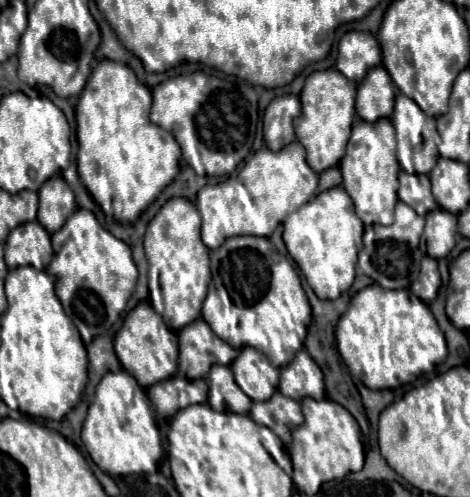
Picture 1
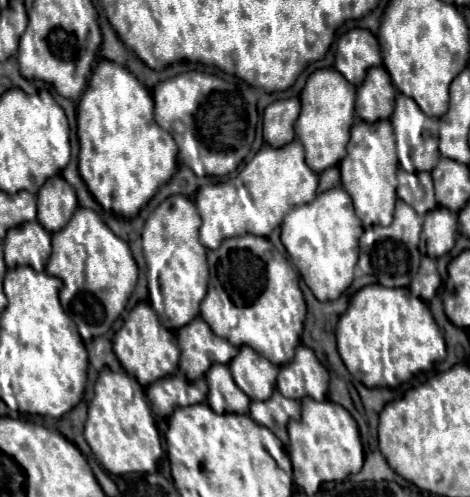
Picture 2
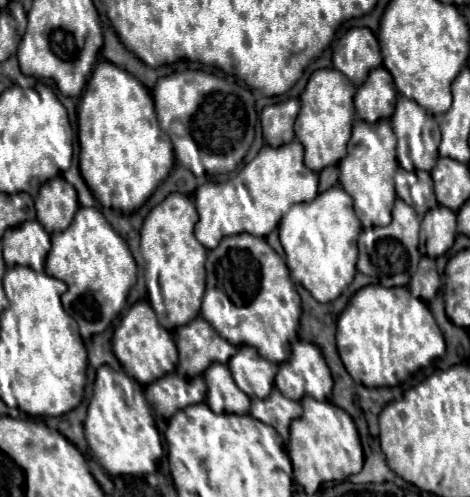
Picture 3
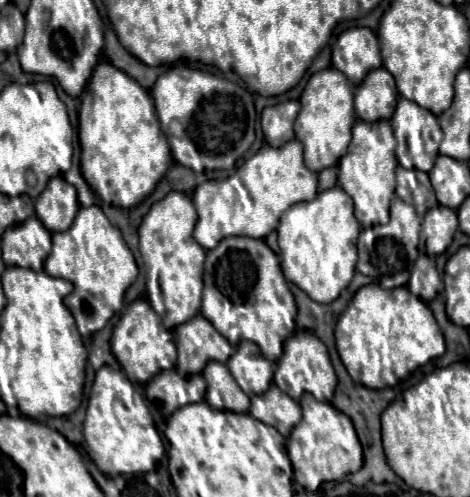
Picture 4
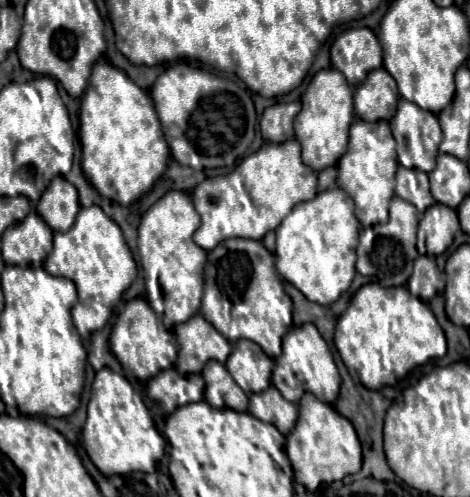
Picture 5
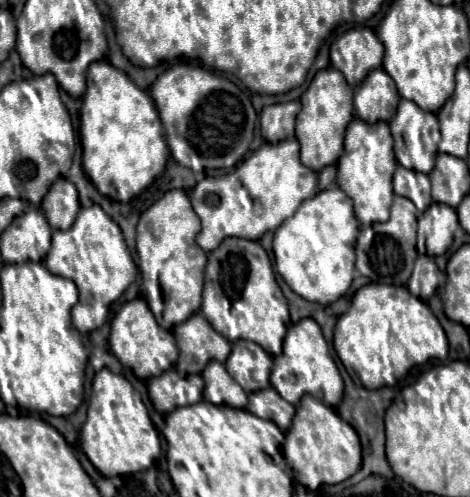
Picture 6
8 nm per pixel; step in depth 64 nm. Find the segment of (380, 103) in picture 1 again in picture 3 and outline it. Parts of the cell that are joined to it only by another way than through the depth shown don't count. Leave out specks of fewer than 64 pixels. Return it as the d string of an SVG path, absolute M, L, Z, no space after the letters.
M384 66L374 68L354 96L356 114L366 122L376 122L382 118L390 118L394 112L394 104L396 88L392 84L390 72Z

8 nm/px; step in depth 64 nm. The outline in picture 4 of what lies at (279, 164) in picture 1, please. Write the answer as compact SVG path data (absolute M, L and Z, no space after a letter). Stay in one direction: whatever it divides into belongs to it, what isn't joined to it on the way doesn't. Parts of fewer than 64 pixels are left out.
M292 140L280 148L266 144L226 180L207 180L196 188L192 196L198 212L194 238L206 250L214 248L226 236L264 238L276 230L282 214L292 204L314 200L318 194L316 188L318 174L304 166L302 144L298 140Z

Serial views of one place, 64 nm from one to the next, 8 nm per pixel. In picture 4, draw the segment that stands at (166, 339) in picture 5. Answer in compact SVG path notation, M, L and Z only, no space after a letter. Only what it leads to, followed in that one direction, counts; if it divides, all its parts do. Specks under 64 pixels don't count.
M134 300L122 314L112 334L112 352L122 364L124 372L140 384L152 380L158 372L170 370L176 364L176 346L172 332L166 330L146 300Z

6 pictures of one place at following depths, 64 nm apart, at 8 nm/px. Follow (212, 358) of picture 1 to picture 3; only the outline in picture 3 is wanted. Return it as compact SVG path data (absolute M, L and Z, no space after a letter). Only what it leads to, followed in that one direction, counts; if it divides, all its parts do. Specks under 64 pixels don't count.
M200 316L180 326L174 332L174 340L180 352L178 372L190 378L200 376L212 362L226 364L238 350Z

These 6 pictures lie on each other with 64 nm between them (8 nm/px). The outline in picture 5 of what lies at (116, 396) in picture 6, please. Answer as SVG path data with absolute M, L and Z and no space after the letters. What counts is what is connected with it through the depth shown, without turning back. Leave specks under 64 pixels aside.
M110 368L96 372L82 438L90 460L104 476L154 472L157 462L164 456L164 438L154 428L152 416L141 394L122 374L116 374Z

